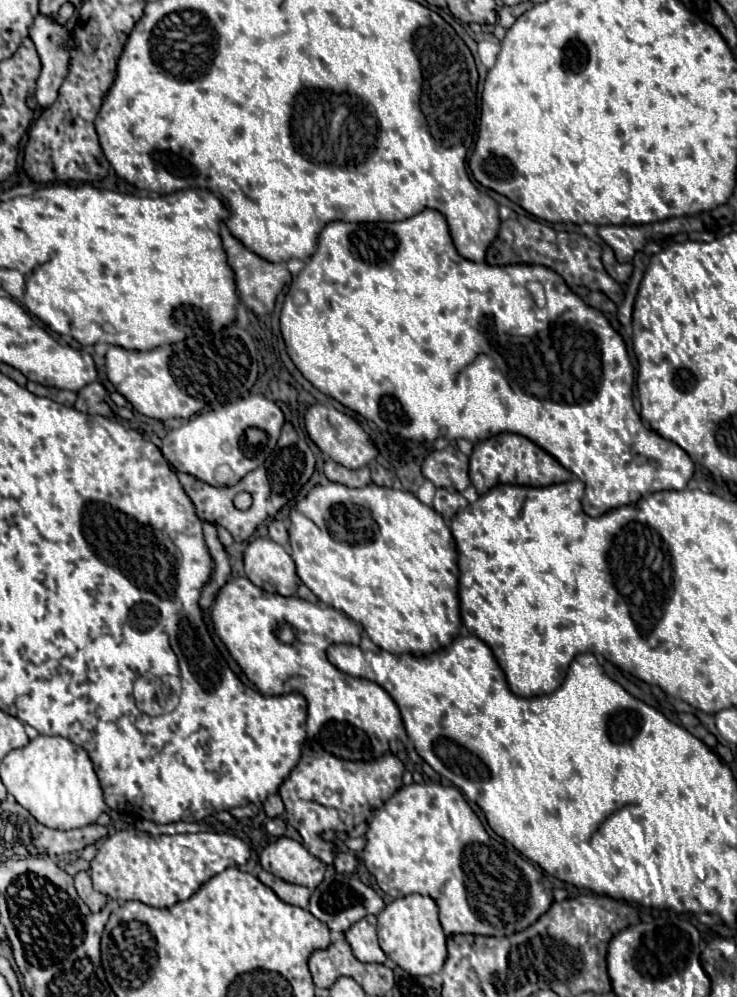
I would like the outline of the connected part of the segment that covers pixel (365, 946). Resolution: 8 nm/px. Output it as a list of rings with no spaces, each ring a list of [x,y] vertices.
[[[373,914],[351,924],[351,928],[345,932],[345,940],[351,944],[355,958],[359,958],[361,962],[381,964],[387,958],[377,944],[377,918]]]

